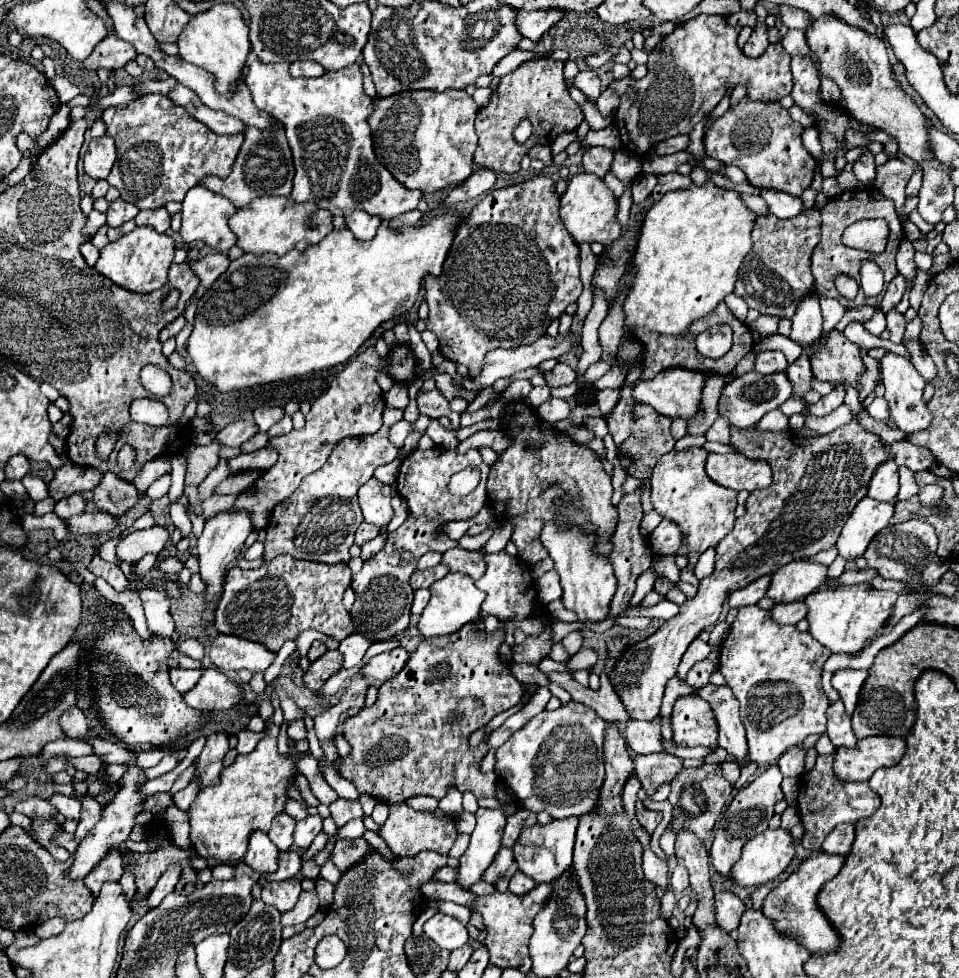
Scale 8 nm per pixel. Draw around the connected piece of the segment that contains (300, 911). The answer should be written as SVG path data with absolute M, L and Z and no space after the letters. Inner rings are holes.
M303 890L301 896L299 896L297 906L281 916L281 924L283 924L283 926L305 924L317 910L319 910L319 898L317 898L317 892L315 892L315 890Z

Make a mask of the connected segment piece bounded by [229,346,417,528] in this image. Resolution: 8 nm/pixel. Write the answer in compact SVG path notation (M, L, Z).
M397 346L395 352L387 354L387 358L379 358L379 354L375 352L375 348L367 348L363 354L355 356L339 374L337 378L331 382L329 390L323 392L311 406L311 410L305 416L305 426L301 430L291 430L285 436L273 438L271 446L279 450L279 460L275 466L271 466L271 470L265 470L265 474L261 474L255 480L255 486L247 488L245 492L241 492L235 500L235 506L231 506L229 510L247 510L247 514L251 514L251 522L253 528L265 528L271 516L271 510L283 502L285 498L291 496L293 490L297 490L297 486L301 484L301 480L319 470L333 446L347 438L347 436L365 436L365 434L375 434L375 430L379 430L379 396L381 390L375 382L375 376L379 372L379 368L385 368L393 380L397 382L405 382L409 384L415 378L415 356L409 350L409 346Z

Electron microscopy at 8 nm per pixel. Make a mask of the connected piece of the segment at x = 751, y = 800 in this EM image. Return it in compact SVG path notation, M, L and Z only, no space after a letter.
M769 766L765 772L761 772L757 776L755 782L751 782L749 786L741 788L737 792L737 796L733 798L733 802L727 806L723 818L719 820L719 828L711 846L711 862L715 866L715 870L719 872L719 876L723 880L731 878L731 868L733 864L741 858L741 850L745 846L747 840L751 840L755 834L763 832L769 828L769 820L773 816L773 806L783 800L783 792L781 792L781 772L777 766Z

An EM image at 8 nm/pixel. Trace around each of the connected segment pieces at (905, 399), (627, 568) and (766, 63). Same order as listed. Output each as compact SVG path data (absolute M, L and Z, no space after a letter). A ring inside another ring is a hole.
M887 352L887 354L881 358L881 378L883 378L885 398L887 398L887 402L889 402L893 422L895 422L903 432L907 432L907 434L913 434L913 432L919 432L919 430L927 430L927 428L931 426L931 414L929 414L929 410L927 410L927 404L923 402L925 380L919 376L919 372L917 372L915 366L911 364L911 360Z
M641 490L633 492L633 494L625 494L621 498L621 504L619 504L619 522L617 522L617 528L615 528L615 534L613 534L615 550L611 550L611 554L609 554L609 560L611 560L611 564L615 568L615 576L617 576L617 592L615 592L615 598L611 600L611 614L607 614L607 618L617 618L619 614L623 614L631 606L631 596L635 592L637 574L651 568L653 554L651 554L649 546L645 546L645 540L639 532L641 518L643 518Z
M701 14L685 22L683 26L677 26L671 34L663 36L663 40L649 52L649 72L645 78L623 78L609 84L609 88L621 94L621 106L615 114L615 126L619 128L625 150L643 156L665 138L689 134L691 128L721 102L729 86L747 84L747 98L761 102L781 100L791 92L791 56L783 50L783 46L771 44L761 58L747 58L737 48L739 30L741 26L729 26L725 16ZM629 88L637 92L635 102L627 100Z

